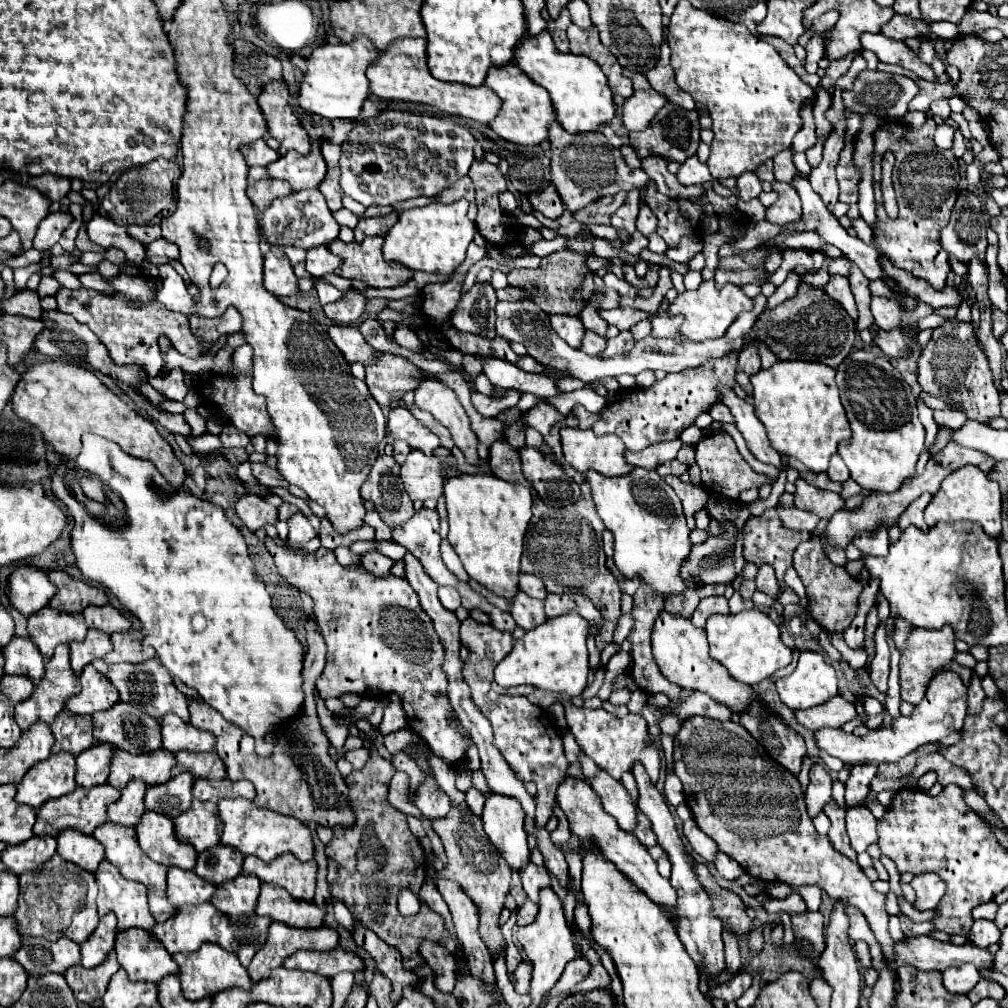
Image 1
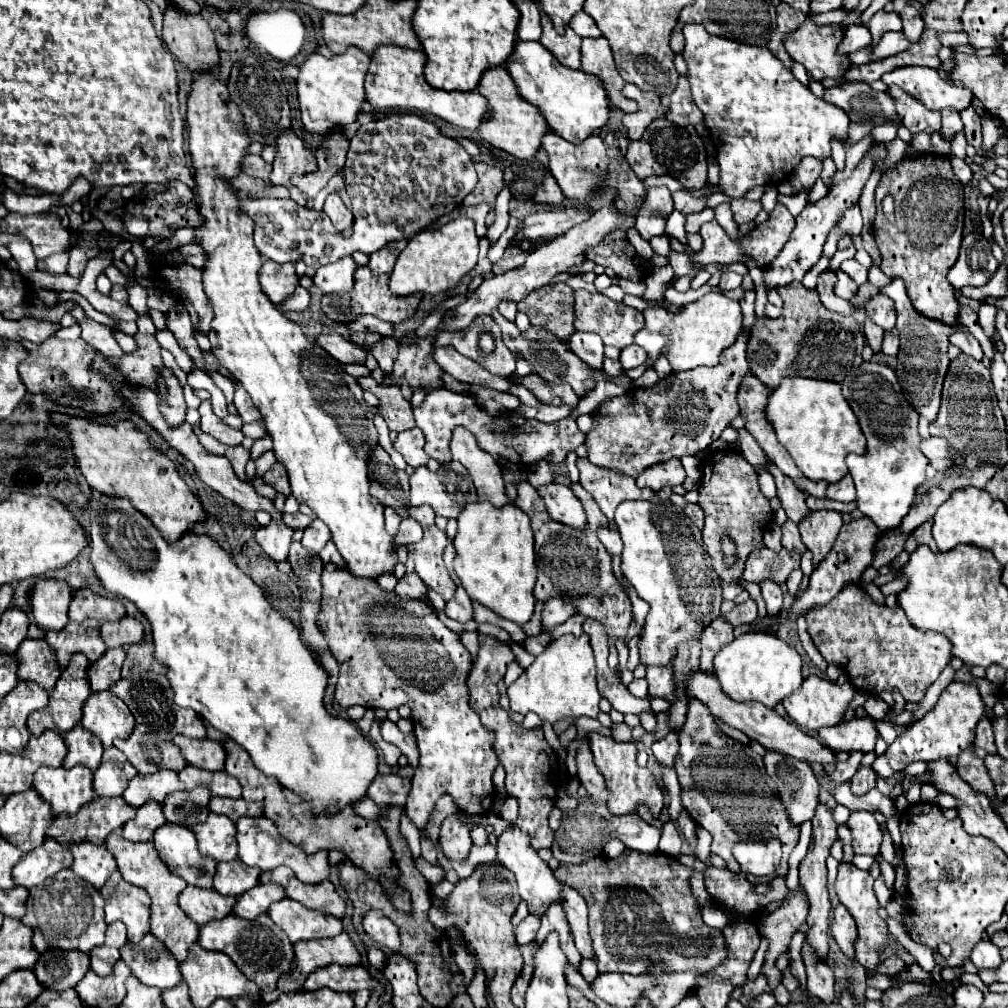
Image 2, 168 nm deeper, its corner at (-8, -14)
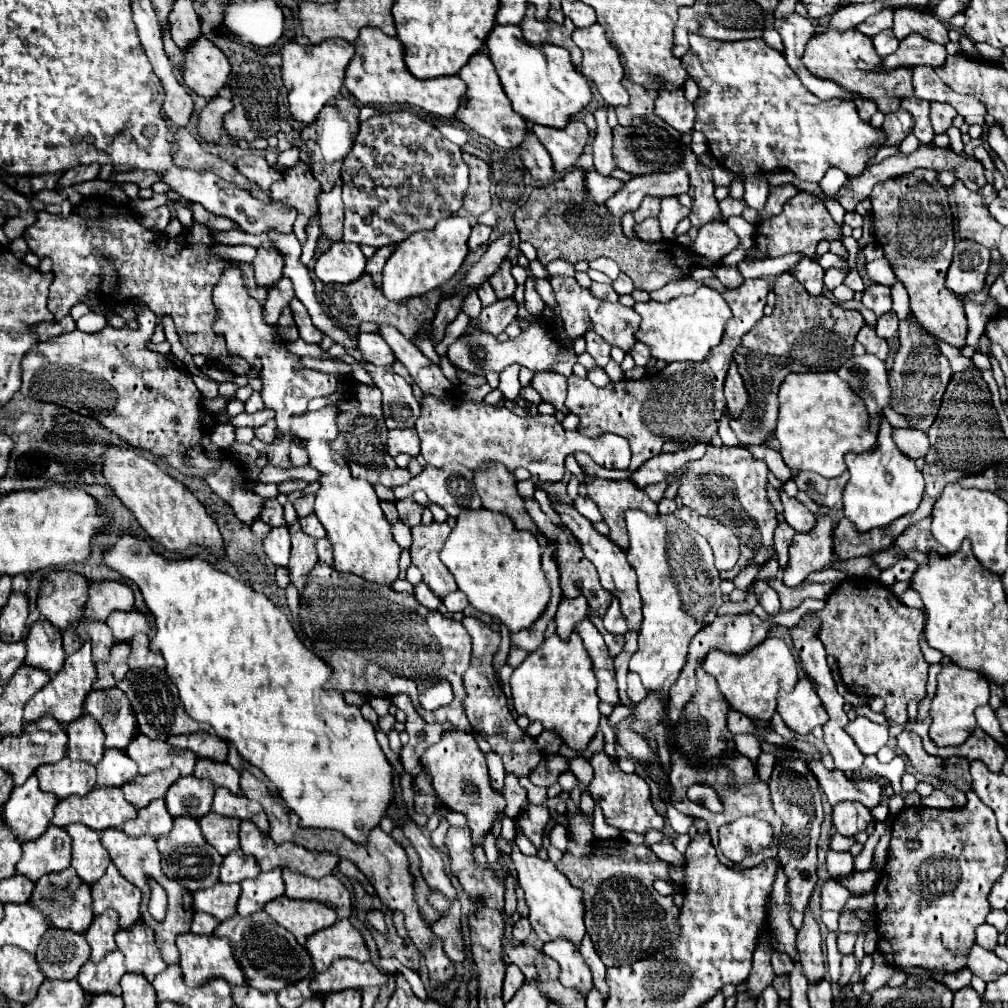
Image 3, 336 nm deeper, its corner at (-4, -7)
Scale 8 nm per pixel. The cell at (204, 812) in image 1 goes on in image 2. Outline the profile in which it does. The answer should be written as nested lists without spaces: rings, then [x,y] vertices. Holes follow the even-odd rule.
[[[211,813],[205,823],[193,825],[193,833],[199,843],[199,853],[219,861],[237,859],[237,841],[235,841],[235,823],[225,815]]]

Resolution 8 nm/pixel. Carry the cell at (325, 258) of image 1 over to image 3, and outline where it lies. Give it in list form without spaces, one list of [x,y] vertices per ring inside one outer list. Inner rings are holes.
[[[335,242],[319,256],[315,274],[325,284],[349,284],[365,272],[365,256],[357,244]]]

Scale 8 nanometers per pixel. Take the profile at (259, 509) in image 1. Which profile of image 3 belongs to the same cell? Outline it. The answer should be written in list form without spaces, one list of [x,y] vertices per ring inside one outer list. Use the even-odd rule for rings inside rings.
[[[271,528],[269,536],[263,540],[267,556],[275,566],[287,566],[291,556],[291,538],[287,528]]]

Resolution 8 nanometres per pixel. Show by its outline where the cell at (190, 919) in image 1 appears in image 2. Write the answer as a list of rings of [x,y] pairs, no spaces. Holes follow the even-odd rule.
[[[227,915],[223,919],[213,919],[199,927],[197,943],[209,951],[221,951],[231,957],[231,961],[245,973],[247,979],[255,981],[259,989],[273,989],[277,983],[277,975],[289,971],[293,963],[293,945],[285,931],[277,927],[269,915],[261,915],[255,921],[241,919],[237,915]]]

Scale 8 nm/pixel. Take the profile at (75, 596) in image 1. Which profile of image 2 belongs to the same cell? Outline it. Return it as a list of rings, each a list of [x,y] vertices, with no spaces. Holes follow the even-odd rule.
[[[79,589],[69,605],[69,621],[83,623],[85,619],[95,619],[97,623],[119,621],[125,617],[125,607],[117,599],[109,599],[93,593],[91,589]]]

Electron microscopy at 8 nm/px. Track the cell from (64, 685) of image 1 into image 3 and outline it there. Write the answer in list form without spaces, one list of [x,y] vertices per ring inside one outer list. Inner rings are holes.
[[[85,642],[75,654],[67,656],[63,668],[49,680],[49,684],[45,684],[35,696],[33,700],[29,700],[25,704],[25,720],[27,722],[35,722],[39,720],[41,716],[53,716],[57,718],[59,722],[63,724],[69,724],[77,718],[81,718],[83,714],[83,702],[85,702],[85,696],[91,692],[91,686],[97,678],[97,668],[95,668],[95,662],[91,658],[91,644]]]

